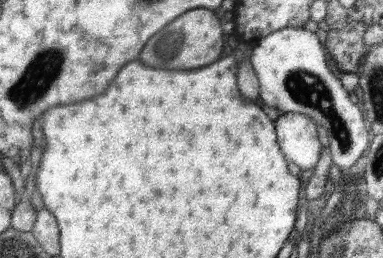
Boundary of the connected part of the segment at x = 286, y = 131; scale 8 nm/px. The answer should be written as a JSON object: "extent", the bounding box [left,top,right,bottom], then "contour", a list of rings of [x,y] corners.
{"extent":[274,112,321,171],"contour":[[[280,112],[274,122],[276,141],[284,158],[302,171],[314,169],[321,154],[317,122],[299,112]]]}

